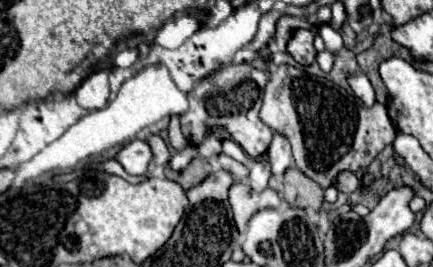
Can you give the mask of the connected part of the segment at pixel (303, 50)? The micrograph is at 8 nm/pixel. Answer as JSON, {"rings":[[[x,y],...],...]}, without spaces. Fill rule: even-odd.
{"rings":[[[318,27],[311,30],[295,30],[289,44],[287,44],[287,52],[303,66],[311,66],[313,58],[315,58],[315,48],[313,48],[313,38],[317,34]]]}

